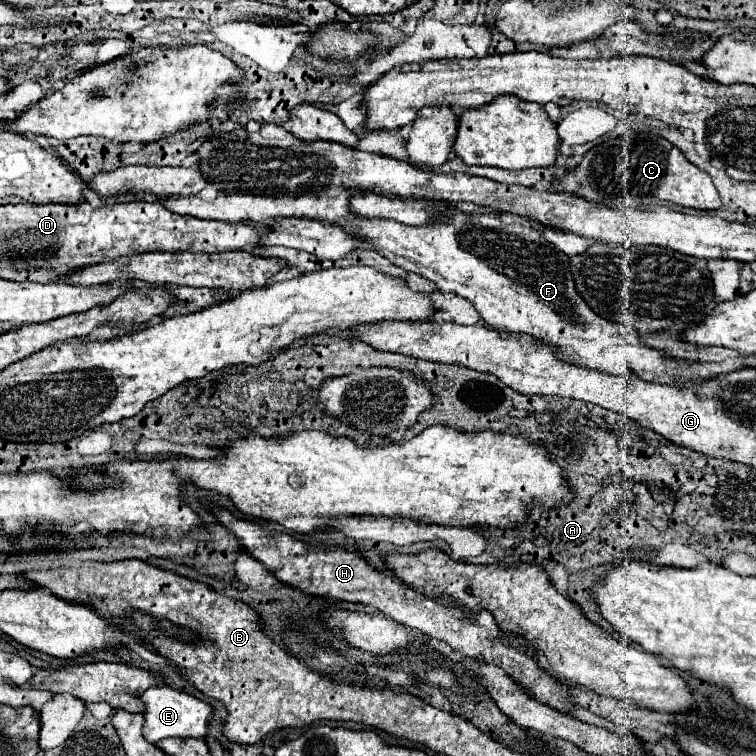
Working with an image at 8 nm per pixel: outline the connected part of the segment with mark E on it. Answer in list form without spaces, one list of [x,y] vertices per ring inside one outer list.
[[[161,685],[161,687],[149,687],[147,691],[139,693],[139,697],[145,701],[145,725],[143,735],[149,743],[159,743],[167,737],[193,737],[193,739],[205,739],[209,723],[213,719],[213,707],[197,697],[191,697],[183,691],[177,691],[173,687]]]

